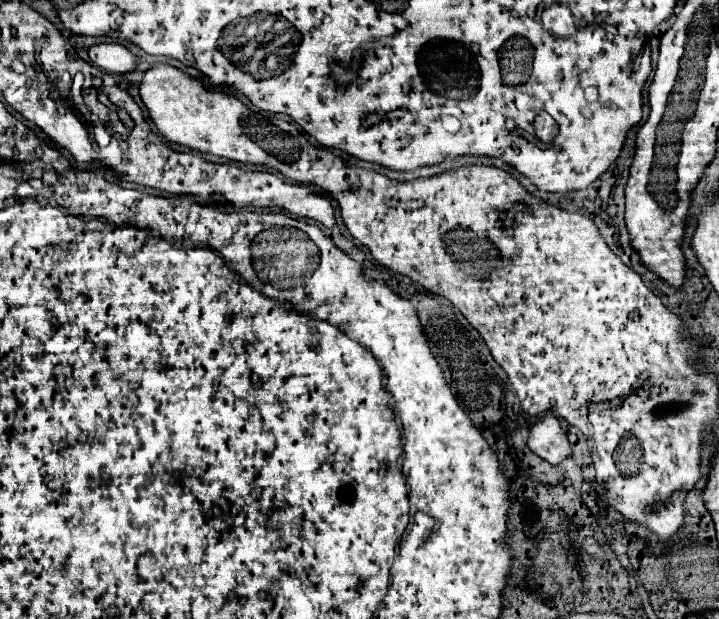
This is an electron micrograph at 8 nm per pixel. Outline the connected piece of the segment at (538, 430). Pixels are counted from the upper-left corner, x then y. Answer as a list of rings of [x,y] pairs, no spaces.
[[[547,412],[539,418],[527,436],[527,446],[533,454],[557,466],[565,458],[571,456],[571,444],[567,440],[567,432],[563,430],[559,418],[553,412]]]

